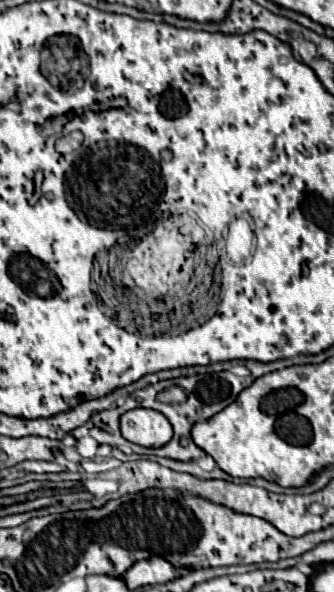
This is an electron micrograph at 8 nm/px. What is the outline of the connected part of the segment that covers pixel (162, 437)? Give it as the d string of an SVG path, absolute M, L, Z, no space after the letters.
M133 408L119 418L119 430L123 438L141 446L159 448L173 438L169 420L151 408Z

